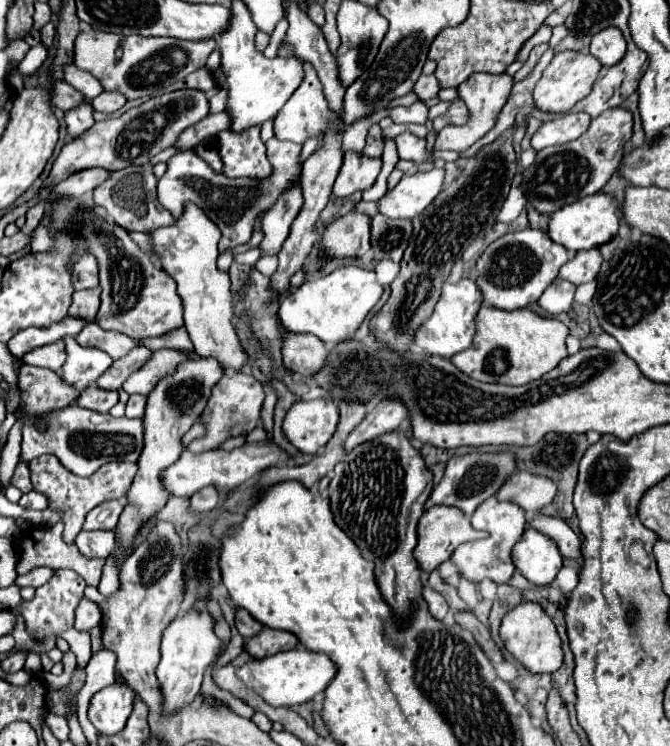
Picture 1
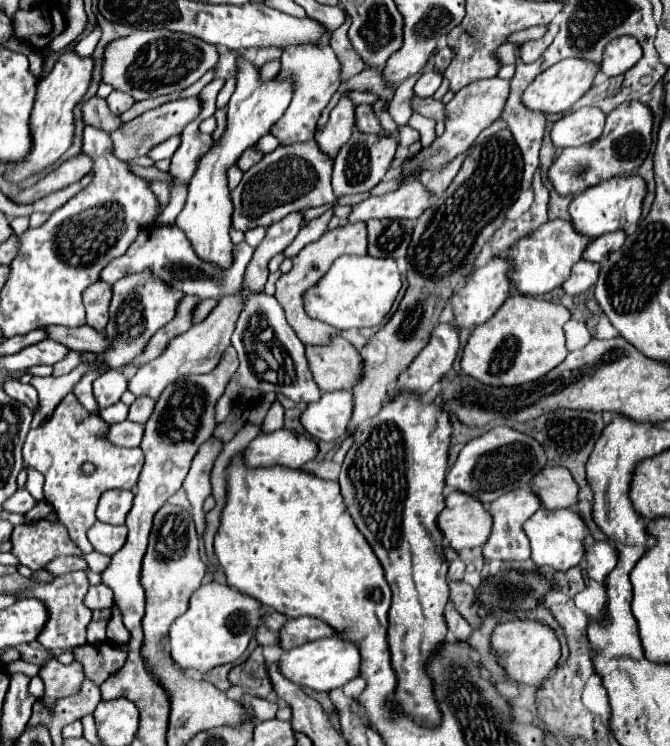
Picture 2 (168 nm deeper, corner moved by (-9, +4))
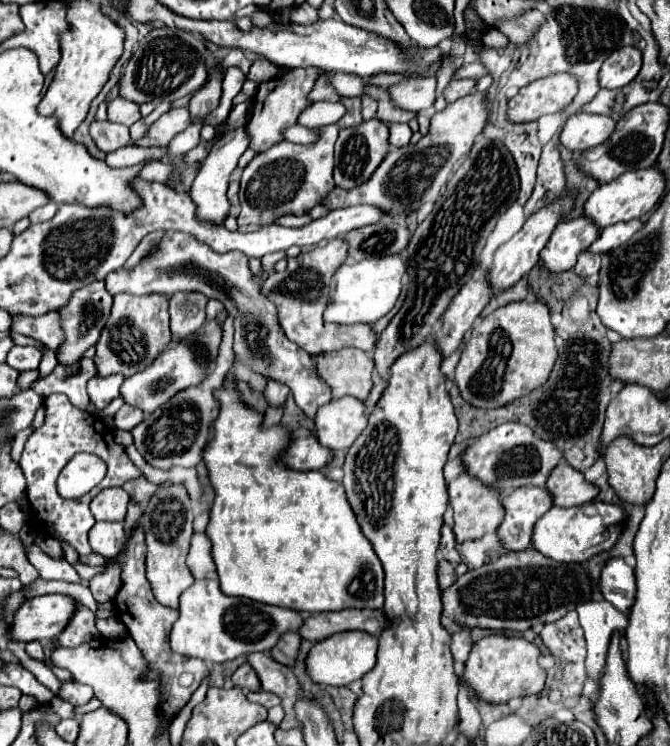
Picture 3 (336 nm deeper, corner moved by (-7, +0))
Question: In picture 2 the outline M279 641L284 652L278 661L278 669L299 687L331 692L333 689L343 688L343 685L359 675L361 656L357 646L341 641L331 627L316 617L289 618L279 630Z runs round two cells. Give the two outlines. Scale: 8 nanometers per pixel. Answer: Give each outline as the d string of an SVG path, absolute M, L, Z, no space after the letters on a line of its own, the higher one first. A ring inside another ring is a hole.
M316 617L289 618L279 630L280 646L284 651L294 649L310 641L332 637L334 630Z
M335 634L332 637L310 641L282 654L278 661L281 674L295 685L309 687L317 692L331 692L333 689L343 688L348 681L356 679L360 672L359 649L352 643L341 641Z

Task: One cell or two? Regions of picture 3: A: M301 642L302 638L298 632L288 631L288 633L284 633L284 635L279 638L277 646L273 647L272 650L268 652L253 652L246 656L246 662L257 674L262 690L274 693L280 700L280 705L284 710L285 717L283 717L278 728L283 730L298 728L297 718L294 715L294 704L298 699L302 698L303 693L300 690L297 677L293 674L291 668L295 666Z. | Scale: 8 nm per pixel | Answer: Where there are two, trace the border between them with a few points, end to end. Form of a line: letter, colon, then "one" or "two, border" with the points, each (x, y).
A: two, border (267, 653), (278, 662), (286, 664), (290, 668)

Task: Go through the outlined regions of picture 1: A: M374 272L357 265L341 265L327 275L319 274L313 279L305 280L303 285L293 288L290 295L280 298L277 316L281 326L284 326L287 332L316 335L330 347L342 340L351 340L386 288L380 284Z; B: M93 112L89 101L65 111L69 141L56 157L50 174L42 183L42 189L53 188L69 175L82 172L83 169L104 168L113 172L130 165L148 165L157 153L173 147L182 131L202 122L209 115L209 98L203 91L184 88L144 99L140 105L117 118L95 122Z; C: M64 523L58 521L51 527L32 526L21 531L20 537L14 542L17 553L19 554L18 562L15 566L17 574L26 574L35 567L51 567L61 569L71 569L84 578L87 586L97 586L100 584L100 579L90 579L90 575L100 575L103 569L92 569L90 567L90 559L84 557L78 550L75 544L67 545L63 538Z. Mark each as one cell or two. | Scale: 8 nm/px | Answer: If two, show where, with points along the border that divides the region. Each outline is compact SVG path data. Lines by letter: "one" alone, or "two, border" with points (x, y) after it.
A: one
B: two, border (95, 122), (83, 133), (69, 140)
C: one

